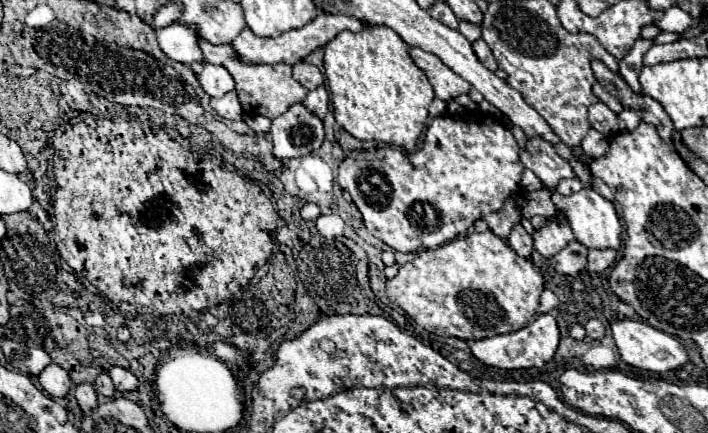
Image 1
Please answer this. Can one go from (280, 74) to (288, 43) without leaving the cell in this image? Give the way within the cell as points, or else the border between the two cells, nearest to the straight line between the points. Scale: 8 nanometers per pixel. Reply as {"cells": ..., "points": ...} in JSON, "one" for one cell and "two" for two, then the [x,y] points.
{"cells":"two","points":[[232,44],[234,57],[236,57],[239,62],[249,64],[249,66],[267,64],[275,65],[283,62],[293,66]]}

